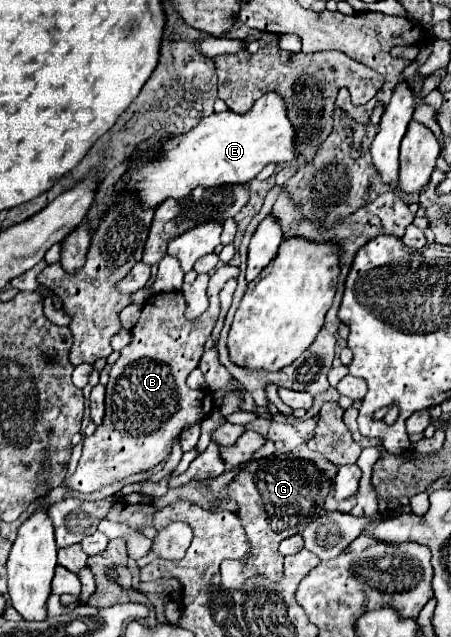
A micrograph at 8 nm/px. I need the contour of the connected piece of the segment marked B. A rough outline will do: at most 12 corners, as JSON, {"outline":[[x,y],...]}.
{"outline":[[238,276],[208,310],[154,294],[120,350],[106,416],[68,490],[92,494],[168,458],[212,410],[186,376]]}

